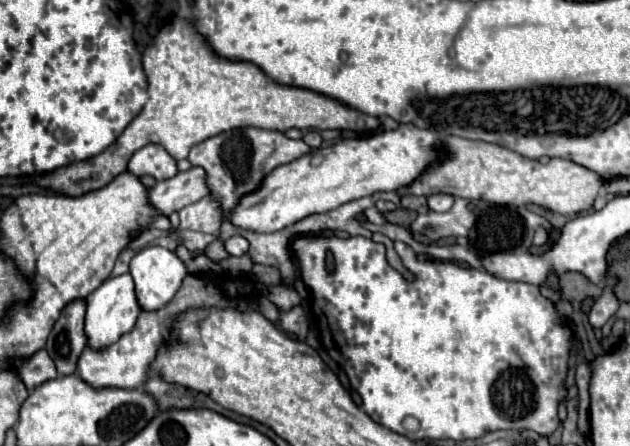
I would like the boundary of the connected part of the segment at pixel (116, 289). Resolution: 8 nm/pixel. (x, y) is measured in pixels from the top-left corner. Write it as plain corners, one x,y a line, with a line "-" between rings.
130,274
112,276
104,280
90,296
86,296
86,318
84,318
84,334
86,334
86,346
90,350
104,350
110,344
114,344
122,334
130,332
136,318
140,314
140,306
136,302
134,294
134,282

